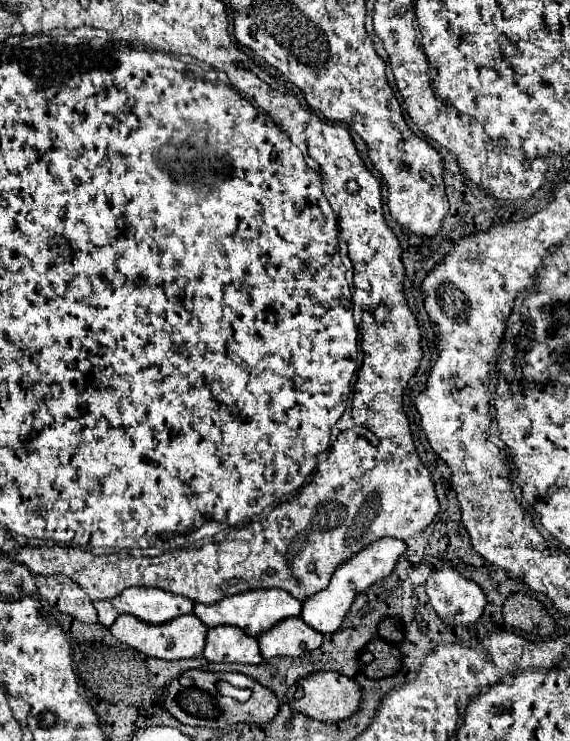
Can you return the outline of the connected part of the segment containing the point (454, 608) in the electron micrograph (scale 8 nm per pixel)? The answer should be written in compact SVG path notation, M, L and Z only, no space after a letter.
M442 567L426 581L426 593L434 611L448 625L468 625L476 621L484 607L484 591L452 567Z

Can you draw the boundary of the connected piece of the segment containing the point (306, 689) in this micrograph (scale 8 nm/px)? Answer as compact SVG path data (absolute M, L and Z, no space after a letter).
M316 671L300 679L300 687L302 697L288 705L318 721L346 719L360 705L360 687L336 671Z

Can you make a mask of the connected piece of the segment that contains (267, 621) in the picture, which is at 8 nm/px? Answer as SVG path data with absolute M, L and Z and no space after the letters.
M250 589L248 593L236 593L232 597L222 597L214 605L194 603L194 615L204 625L208 625L208 627L234 625L234 627L240 627L250 637L256 637L258 633L270 629L274 623L278 623L286 617L298 617L300 611L302 611L302 603L296 601L290 593L284 593L280 589Z

